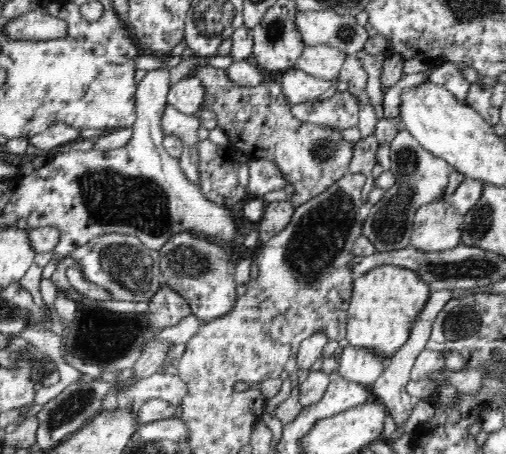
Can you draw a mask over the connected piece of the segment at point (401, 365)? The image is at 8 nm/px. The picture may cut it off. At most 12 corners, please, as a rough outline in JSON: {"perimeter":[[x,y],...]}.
{"perimeter":[[452,289],[431,291],[406,343],[371,387],[396,427],[413,412],[405,390]]}

